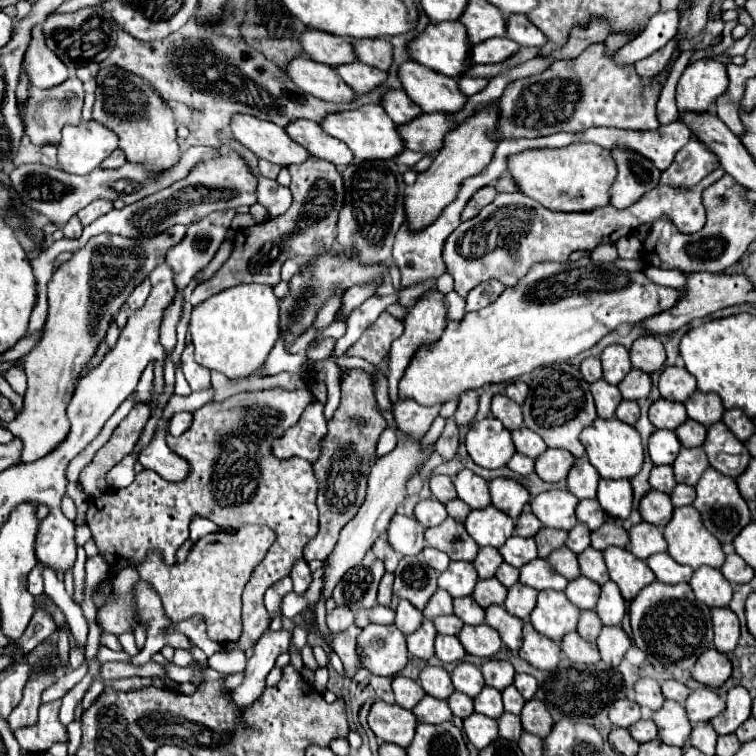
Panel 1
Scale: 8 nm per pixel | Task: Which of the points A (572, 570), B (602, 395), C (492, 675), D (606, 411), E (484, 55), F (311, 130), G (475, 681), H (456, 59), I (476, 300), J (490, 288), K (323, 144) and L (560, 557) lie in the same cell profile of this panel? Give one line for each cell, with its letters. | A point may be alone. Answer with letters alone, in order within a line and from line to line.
A L
B D
C
E
F K
G
H
I J

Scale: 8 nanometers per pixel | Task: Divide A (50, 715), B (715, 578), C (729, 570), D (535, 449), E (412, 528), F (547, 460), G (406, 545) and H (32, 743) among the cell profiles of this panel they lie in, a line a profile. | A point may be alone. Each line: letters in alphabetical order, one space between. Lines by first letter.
A H
B
C
D
E G
F

